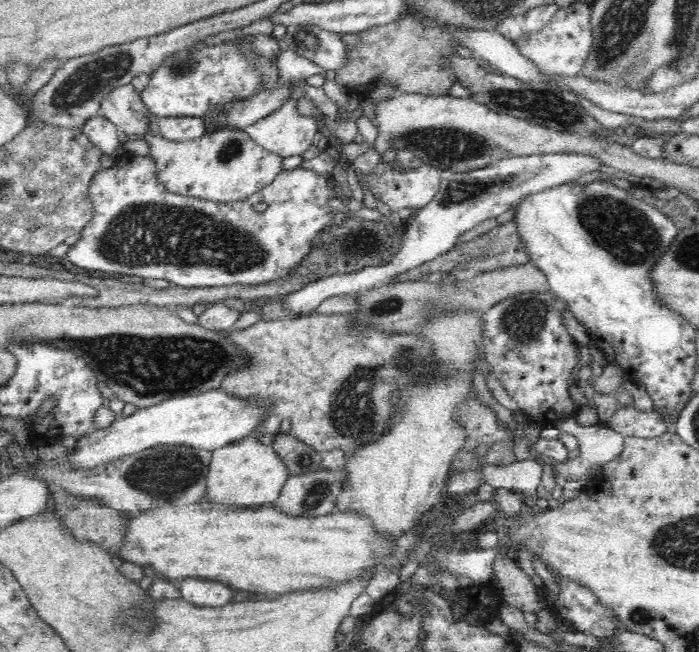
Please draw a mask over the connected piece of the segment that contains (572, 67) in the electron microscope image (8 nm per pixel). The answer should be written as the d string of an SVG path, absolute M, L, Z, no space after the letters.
M576 1L566 8L559 8L537 31L522 33L515 40L515 47L525 56L541 74L545 76L574 76L586 62L592 42L591 5Z

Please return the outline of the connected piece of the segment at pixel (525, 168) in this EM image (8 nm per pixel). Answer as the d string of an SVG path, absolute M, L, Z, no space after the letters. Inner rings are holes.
M551 153L506 158L487 168L466 172L466 176L452 174L450 178L439 182L436 196L404 225L400 236L401 245L390 258L390 262L366 266L363 270L348 274L334 274L308 283L300 290L284 296L284 301L294 311L308 312L332 296L357 296L368 290L393 284L399 277L416 271L435 260L434 258L452 250L458 243L459 236L476 228L478 224L516 209L528 196L576 181L600 167L602 163L592 156Z

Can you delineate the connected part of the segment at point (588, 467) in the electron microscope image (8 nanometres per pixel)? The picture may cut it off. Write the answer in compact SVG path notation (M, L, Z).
M566 414L566 416L558 417L551 424L551 427L556 428L556 430L566 431L567 433L576 436L580 450L580 455L575 457L573 460L570 460L569 462L566 461L565 463L558 463L557 466L552 466L554 478L562 476L562 478L567 481L583 480L587 482L591 480L592 470L596 470L596 468L600 470L603 464L616 458L623 449L625 437L622 436L622 434L608 426L600 426L598 424L590 426L579 425L576 421L576 416L573 414L570 414L570 416L569 414Z

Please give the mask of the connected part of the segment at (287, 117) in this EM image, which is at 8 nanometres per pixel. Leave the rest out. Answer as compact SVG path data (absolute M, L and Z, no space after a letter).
M296 88L292 96L276 112L261 118L252 126L244 128L243 132L248 134L259 146L266 148L269 152L282 156L284 159L291 156L301 156L306 150L310 149L310 146L313 146L316 132L319 131L312 115L302 115L298 111L297 100L301 95L299 88Z

